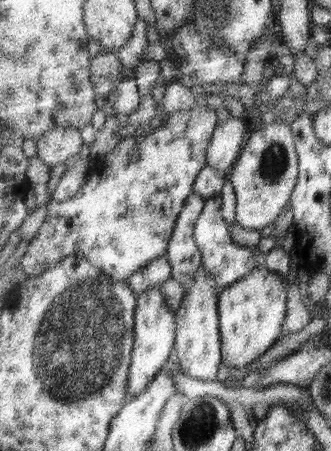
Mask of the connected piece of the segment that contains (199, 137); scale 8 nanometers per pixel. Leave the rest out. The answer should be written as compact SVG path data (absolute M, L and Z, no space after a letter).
M197 102L196 107L189 107L189 110L173 112L150 134L137 137L133 155L133 142L124 138L109 155L93 163L93 171L89 171L87 176L88 183L77 195L63 202L49 199L47 214L38 234L20 253L19 261L25 271L30 276L41 275L67 256L82 255L104 275L115 281L126 281L137 270L166 255L179 214L194 193L197 176L208 166L208 147L219 125L215 109L210 109L207 103Z

